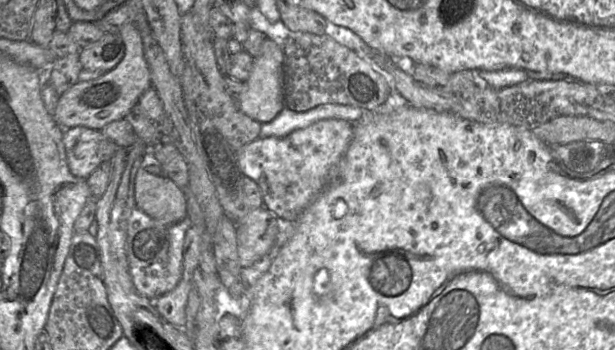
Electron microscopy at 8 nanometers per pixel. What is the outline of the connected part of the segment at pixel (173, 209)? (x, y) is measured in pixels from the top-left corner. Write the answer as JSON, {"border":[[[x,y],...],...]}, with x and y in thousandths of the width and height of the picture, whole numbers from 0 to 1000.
{"border":[[[226,480],[220,503],[221,591],[270,643],[281,643],[304,617],[298,546],[273,506],[247,500]]]}

